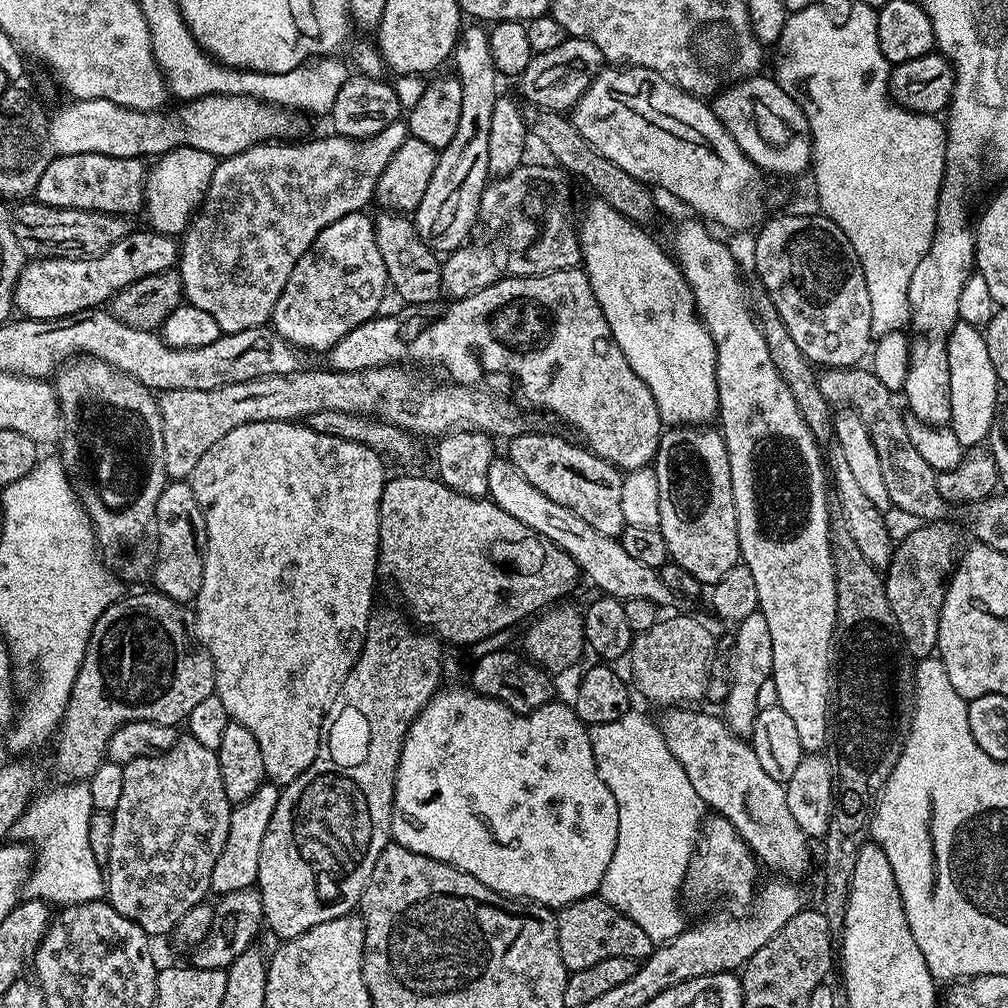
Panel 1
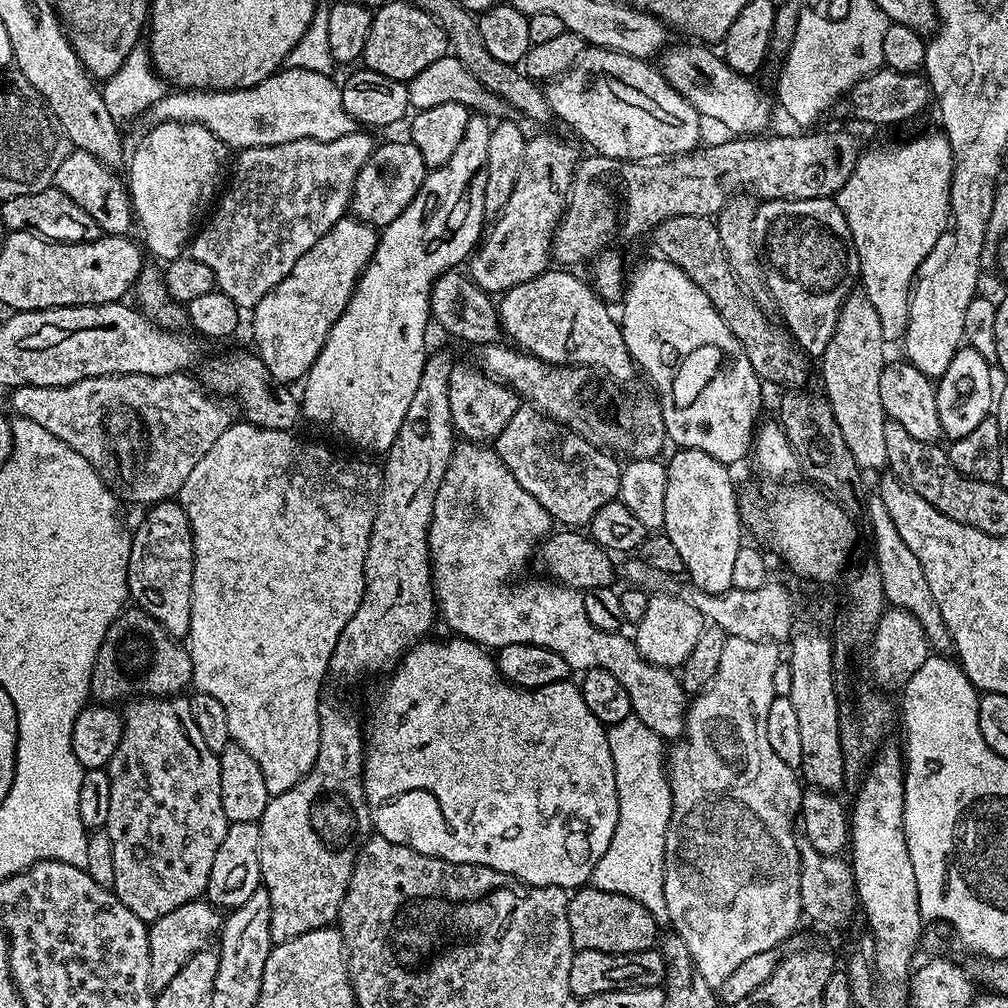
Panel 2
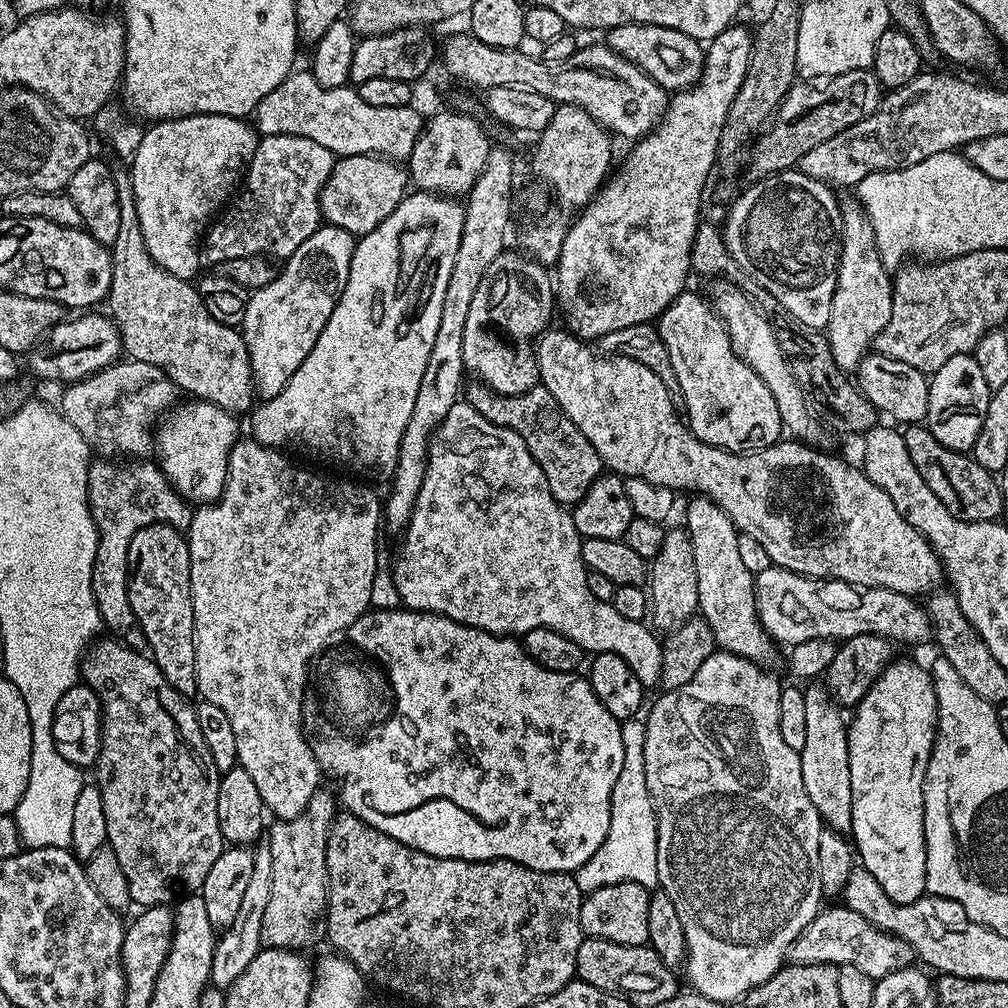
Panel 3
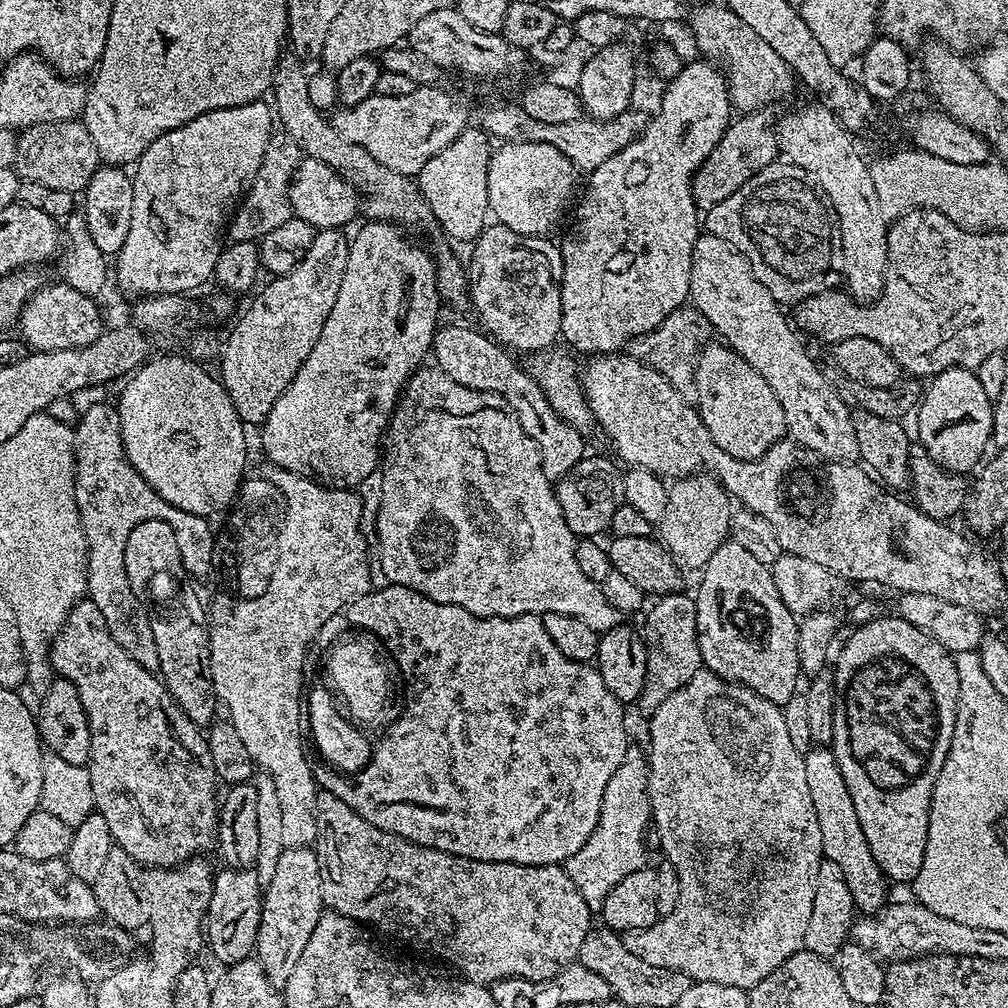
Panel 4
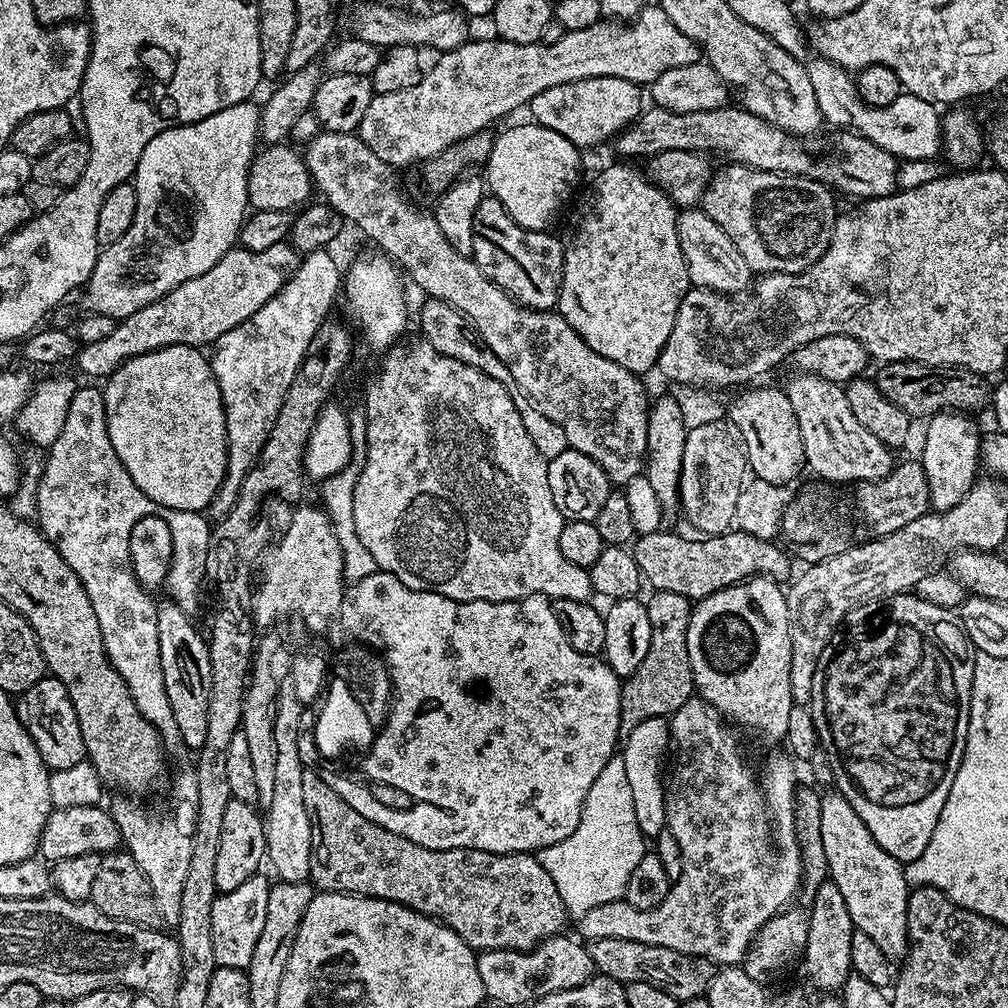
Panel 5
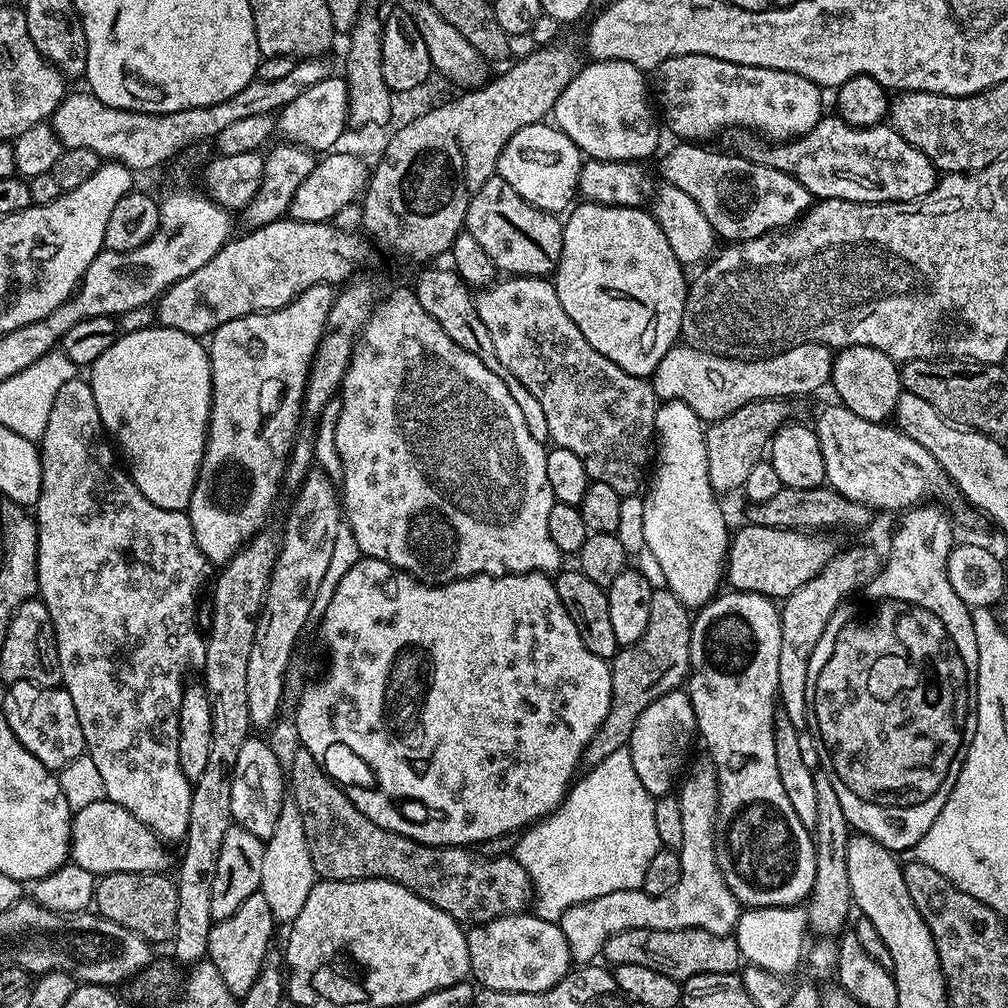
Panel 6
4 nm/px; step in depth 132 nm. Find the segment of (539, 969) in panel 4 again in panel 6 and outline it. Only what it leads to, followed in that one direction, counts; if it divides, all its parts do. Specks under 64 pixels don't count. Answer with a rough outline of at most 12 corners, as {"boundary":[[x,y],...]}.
{"boundary":[[301,746],[286,765],[319,879],[393,880],[462,926],[523,912],[515,855],[370,822]]}

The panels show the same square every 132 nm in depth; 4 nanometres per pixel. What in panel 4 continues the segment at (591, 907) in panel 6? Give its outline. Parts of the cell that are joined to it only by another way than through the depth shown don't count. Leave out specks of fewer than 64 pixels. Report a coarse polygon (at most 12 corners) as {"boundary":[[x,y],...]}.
{"boundary":[[702,670],[648,724],[678,902],[626,950],[750,990],[822,830],[784,709]]}

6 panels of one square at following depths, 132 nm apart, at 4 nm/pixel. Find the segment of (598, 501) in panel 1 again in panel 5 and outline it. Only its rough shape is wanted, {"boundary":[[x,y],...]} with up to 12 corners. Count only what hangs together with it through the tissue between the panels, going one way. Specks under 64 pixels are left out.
{"boundary":[[431,298],[419,335],[502,382],[544,460],[569,447],[454,306]]}

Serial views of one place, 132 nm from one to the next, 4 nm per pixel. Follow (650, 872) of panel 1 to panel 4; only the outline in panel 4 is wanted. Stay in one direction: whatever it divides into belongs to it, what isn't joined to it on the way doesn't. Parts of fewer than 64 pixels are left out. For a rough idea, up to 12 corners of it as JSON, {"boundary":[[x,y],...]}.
{"boundary":[[630,746],[563,867],[599,910],[646,853],[648,758]]}

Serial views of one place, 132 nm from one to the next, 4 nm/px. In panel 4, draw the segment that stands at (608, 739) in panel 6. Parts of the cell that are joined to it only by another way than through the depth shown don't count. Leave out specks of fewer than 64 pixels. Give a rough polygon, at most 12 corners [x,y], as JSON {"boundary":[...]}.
{"boundary":[[691,595],[643,617],[638,708],[651,714],[702,671]]}

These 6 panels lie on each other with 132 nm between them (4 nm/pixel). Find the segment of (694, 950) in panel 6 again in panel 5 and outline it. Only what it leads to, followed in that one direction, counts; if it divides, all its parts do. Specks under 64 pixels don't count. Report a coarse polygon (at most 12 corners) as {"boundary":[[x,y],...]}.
{"boundary":[[626,938],[587,945],[599,975],[650,980],[678,1001],[703,997],[706,958]]}

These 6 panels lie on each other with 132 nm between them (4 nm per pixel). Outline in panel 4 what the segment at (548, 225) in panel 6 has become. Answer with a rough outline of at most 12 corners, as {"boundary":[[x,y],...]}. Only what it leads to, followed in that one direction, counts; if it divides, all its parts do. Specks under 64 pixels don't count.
{"boundary":[[489,223],[468,298],[505,349],[561,339],[559,247]]}

